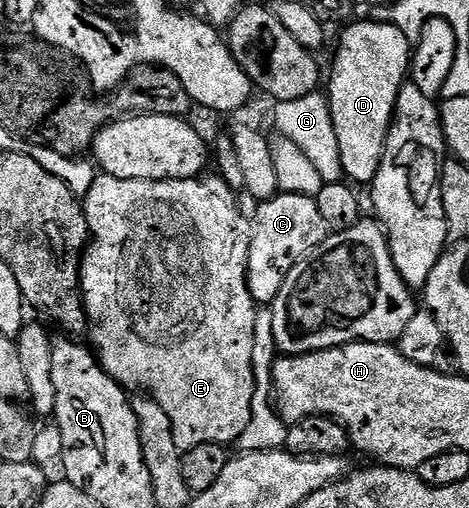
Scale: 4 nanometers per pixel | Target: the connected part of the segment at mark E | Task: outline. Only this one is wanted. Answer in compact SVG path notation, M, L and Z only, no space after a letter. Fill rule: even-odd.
M100 175L82 199L90 240L80 262L80 293L84 296L84 310L88 316L87 328L90 333L92 329L91 348L96 360L119 385L137 385L140 388L137 390L153 397L158 407L162 407L162 411L170 415L170 423L174 427L174 443L178 443L182 451L198 447L202 443L228 447L231 446L231 441L232 444L239 442L242 431L246 431L246 423L250 423L250 403L254 403L254 387L258 380L258 354L254 351L258 306L250 295L248 286L248 252L252 242L253 222L244 218L244 213L236 202L237 194L226 182L219 175L208 176L199 179L191 177L185 181L135 181Z

